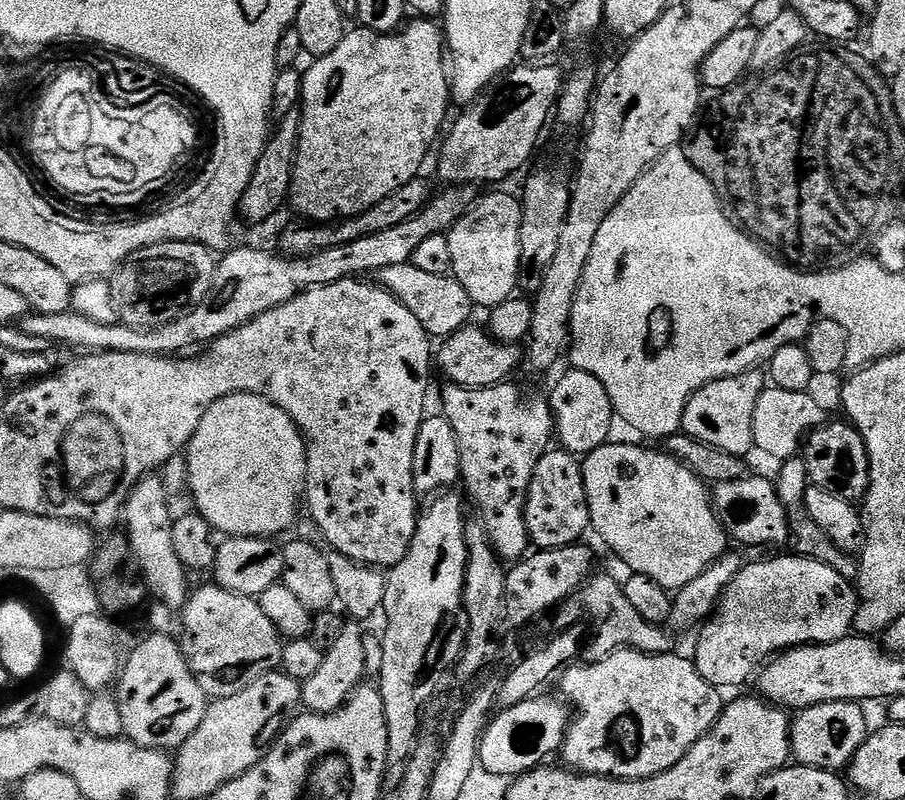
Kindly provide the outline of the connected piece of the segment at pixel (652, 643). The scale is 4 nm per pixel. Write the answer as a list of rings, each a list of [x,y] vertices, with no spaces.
[[[593,575],[592,579],[580,589],[579,600],[581,606],[584,607],[585,614],[592,619],[592,628],[596,631],[593,636],[591,633],[586,644],[586,656],[588,652],[589,661],[606,658],[619,648],[633,648],[655,656],[663,656],[673,651],[673,633],[665,630],[659,624],[646,622],[646,618],[642,618],[642,614],[638,614],[638,610],[634,610],[634,606],[630,606],[630,601],[627,600],[619,579],[616,581],[612,576]]]

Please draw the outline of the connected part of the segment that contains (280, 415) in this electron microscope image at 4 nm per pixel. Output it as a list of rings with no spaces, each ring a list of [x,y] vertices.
[[[230,394],[226,398],[222,398],[218,402],[214,402],[210,406],[210,410],[206,410],[206,414],[202,418],[202,422],[198,422],[198,430],[194,434],[194,438],[188,443],[186,449],[186,457],[188,456],[188,486],[187,491],[191,493],[195,504],[195,511],[200,517],[217,533],[225,532],[225,537],[234,536],[263,536],[265,538],[279,537],[279,532],[284,532],[293,527],[297,523],[298,515],[296,511],[301,511],[302,497],[306,492],[306,481],[308,478],[308,449],[304,447],[304,435],[300,433],[300,429],[296,427],[295,422],[290,419],[285,412],[278,410],[278,406],[274,406],[274,402],[270,402],[261,396],[254,394]]]

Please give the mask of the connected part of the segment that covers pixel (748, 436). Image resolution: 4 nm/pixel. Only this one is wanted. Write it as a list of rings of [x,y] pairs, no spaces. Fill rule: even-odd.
[[[760,370],[743,372],[702,386],[686,402],[686,410],[680,423],[683,435],[698,442],[713,444],[716,448],[726,450],[726,454],[747,457],[747,452],[753,451],[756,443],[754,406],[758,406],[758,398],[764,393],[765,387],[766,376]]]

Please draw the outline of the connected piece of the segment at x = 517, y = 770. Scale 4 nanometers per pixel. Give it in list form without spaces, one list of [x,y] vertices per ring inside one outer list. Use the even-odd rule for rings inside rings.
[[[537,694],[529,700],[518,702],[518,706],[510,706],[497,711],[491,717],[488,728],[481,738],[479,765],[493,774],[502,774],[511,778],[524,776],[534,768],[539,768],[545,763],[547,756],[552,756],[564,747],[564,739],[568,733],[570,723],[570,708],[563,699],[555,700],[552,696]]]

